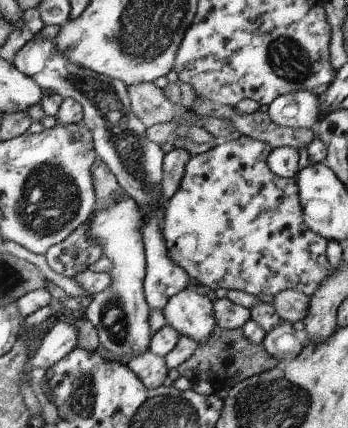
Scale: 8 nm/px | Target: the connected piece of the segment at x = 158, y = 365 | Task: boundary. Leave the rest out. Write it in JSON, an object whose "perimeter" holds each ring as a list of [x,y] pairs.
{"perimeter":[[[146,351],[139,356],[134,356],[127,366],[137,375],[148,388],[162,386],[168,374],[166,357]]]}

